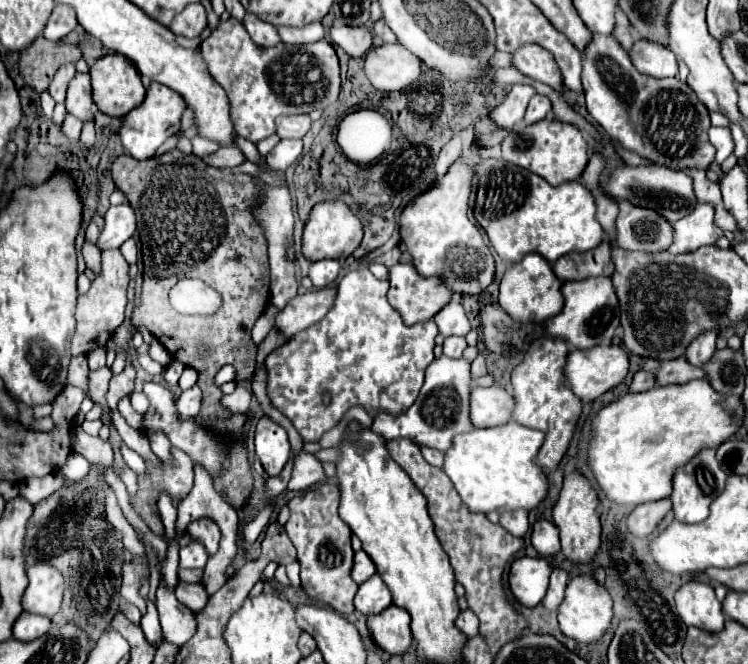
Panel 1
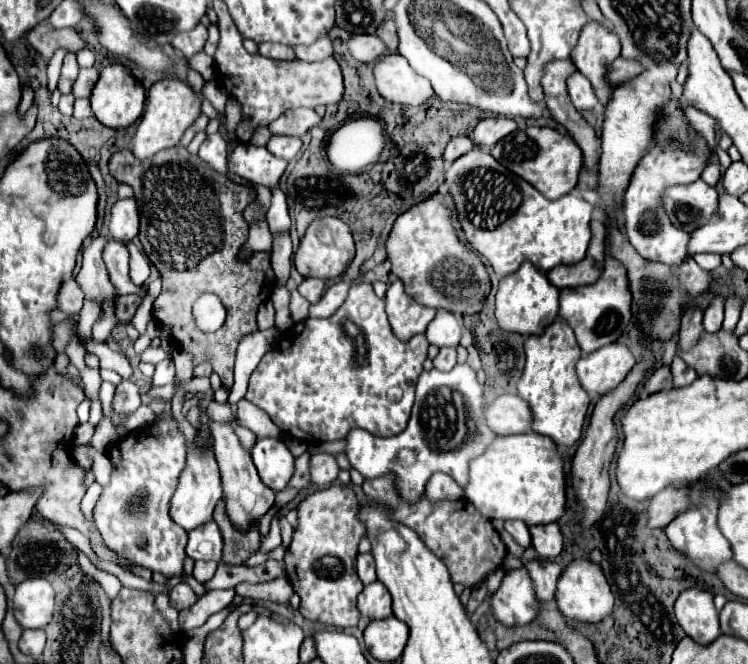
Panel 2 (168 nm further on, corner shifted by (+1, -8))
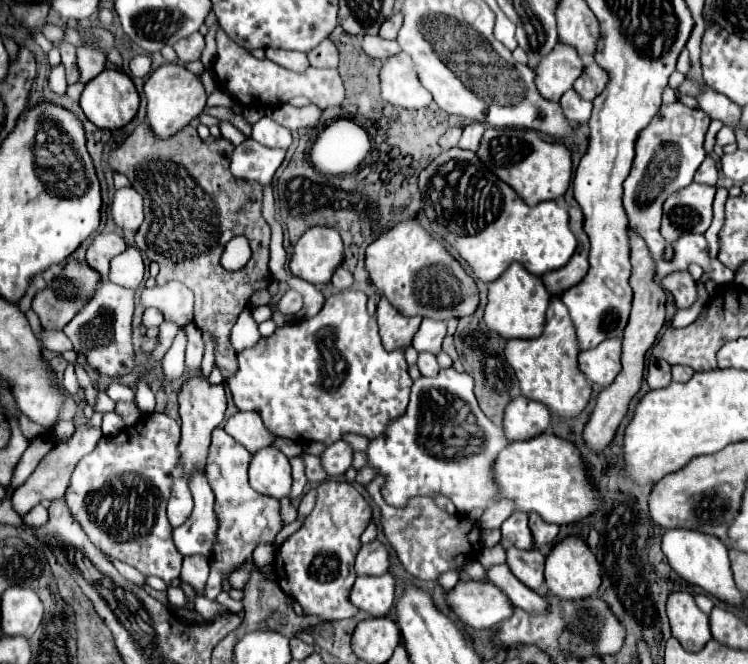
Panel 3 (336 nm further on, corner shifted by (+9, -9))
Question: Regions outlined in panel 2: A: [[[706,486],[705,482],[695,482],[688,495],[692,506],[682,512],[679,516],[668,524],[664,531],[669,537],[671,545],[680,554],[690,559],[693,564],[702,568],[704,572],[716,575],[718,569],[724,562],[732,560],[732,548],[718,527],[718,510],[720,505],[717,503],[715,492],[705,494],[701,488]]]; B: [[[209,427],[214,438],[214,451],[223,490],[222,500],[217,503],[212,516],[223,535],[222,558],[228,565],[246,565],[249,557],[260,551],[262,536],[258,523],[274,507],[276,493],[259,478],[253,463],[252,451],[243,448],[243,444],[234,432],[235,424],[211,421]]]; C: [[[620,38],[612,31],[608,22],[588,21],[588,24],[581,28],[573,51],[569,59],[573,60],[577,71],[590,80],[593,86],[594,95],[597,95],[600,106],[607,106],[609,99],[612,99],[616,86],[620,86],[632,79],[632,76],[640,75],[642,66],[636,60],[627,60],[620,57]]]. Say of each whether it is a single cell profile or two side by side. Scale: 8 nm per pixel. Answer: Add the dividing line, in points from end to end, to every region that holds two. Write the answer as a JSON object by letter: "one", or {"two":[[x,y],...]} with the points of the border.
{"A":"one","B":{"two":[[222,499],[228,520],[240,532],[245,531],[254,523],[257,524]]},"C":{"two":[[619,57],[608,66],[604,76],[615,86]]}}

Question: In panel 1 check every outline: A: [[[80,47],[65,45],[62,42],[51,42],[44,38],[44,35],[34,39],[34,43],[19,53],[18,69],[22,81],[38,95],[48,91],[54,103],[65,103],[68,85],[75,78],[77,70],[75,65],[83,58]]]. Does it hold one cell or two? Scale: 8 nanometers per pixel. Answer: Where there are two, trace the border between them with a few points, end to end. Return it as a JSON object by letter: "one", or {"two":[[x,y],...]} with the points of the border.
{"A":{"two":[[74,65],[71,63],[64,64],[53,75],[46,88],[47,90]]}}

